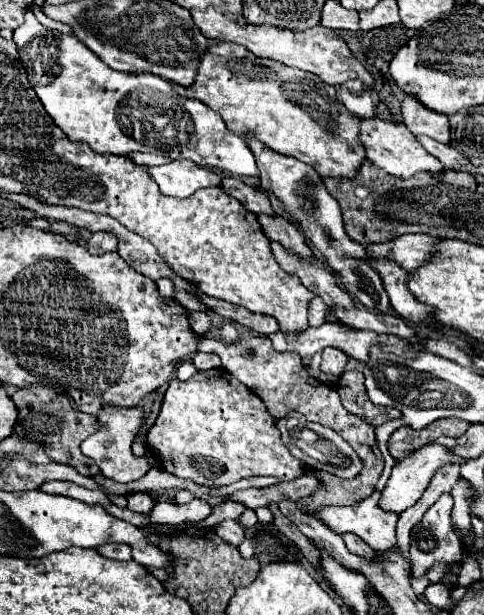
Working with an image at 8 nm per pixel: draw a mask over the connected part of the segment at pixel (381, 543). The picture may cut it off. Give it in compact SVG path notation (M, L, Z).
M374 491L354 507L326 507L320 513L324 525L334 533L356 533L372 549L388 551L396 545L398 515L380 509L380 493Z

